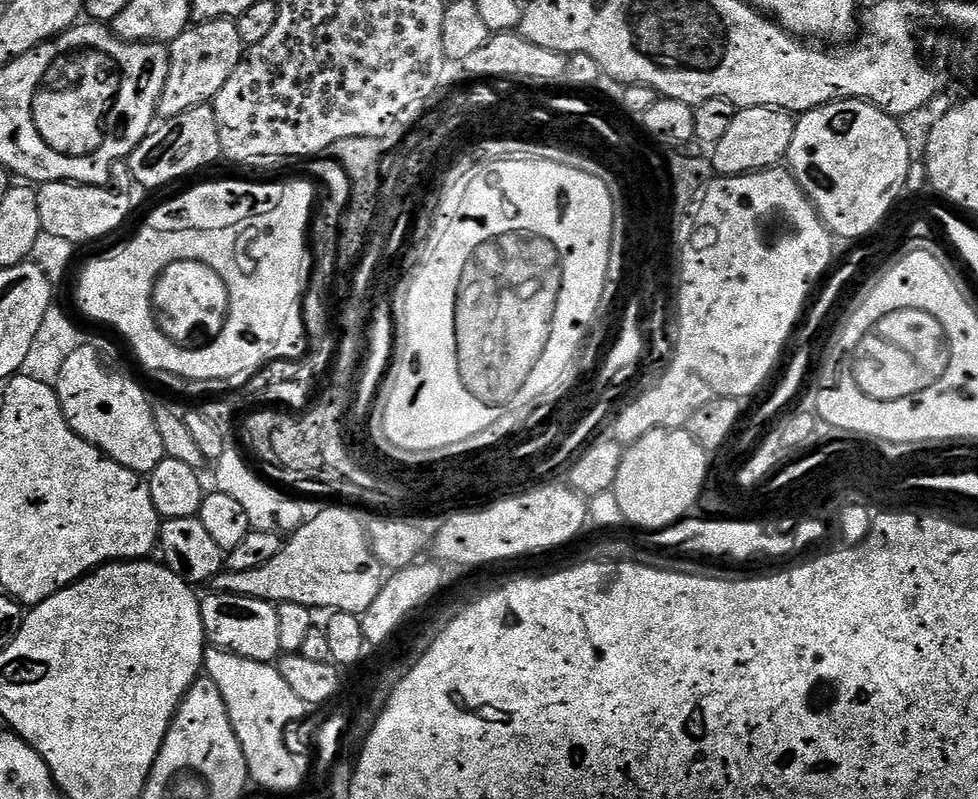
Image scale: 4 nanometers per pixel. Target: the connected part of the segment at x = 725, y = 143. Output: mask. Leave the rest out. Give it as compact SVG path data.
M741 108L734 114L734 122L730 122L730 127L726 130L726 135L720 139L717 144L711 145L710 159L712 162L712 171L716 176L741 176L747 172L761 172L764 168L777 167L787 157L790 150L790 138L794 138L794 130L796 129L796 120L793 113L784 112L781 108Z

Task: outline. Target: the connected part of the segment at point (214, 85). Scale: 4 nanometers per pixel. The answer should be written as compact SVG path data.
M211 20L205 24L189 26L179 38L171 41L168 54L170 74L160 95L159 115L169 120L194 106L215 100L218 90L226 86L226 78L234 74L245 51L246 46L234 20Z

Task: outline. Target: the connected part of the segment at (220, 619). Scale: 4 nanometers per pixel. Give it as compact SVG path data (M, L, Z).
M213 591L211 595L205 595L200 602L202 626L207 643L211 647L221 648L263 664L271 664L281 655L278 642L278 614L273 601L218 591Z

